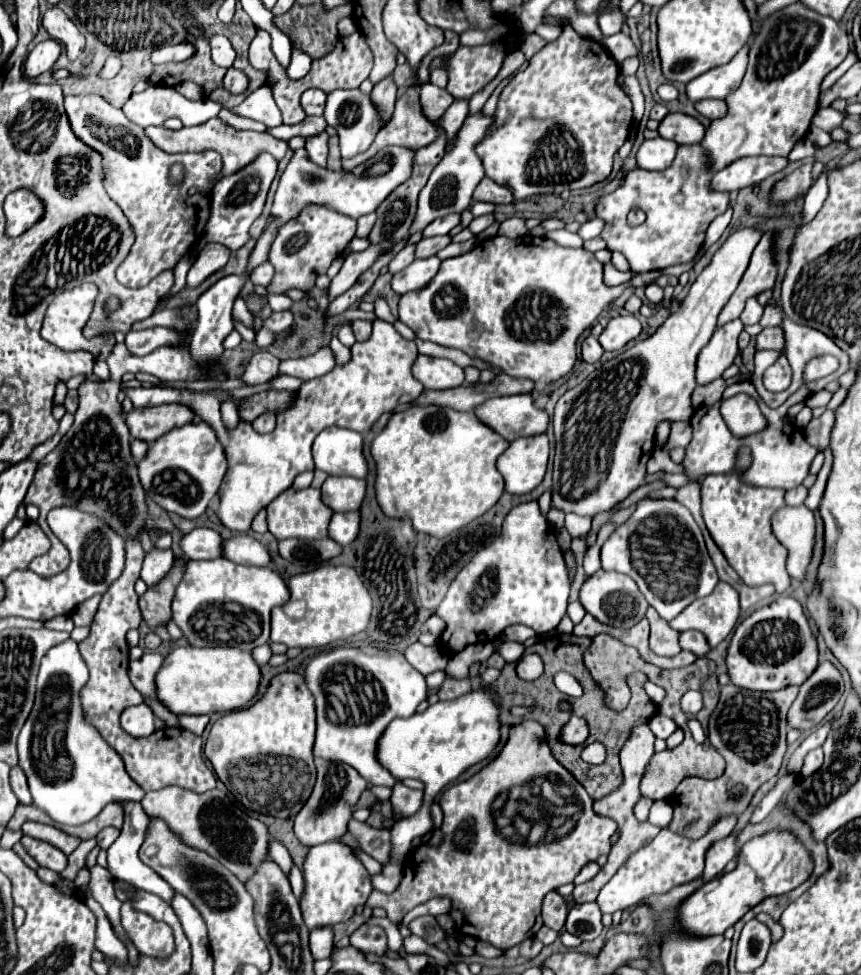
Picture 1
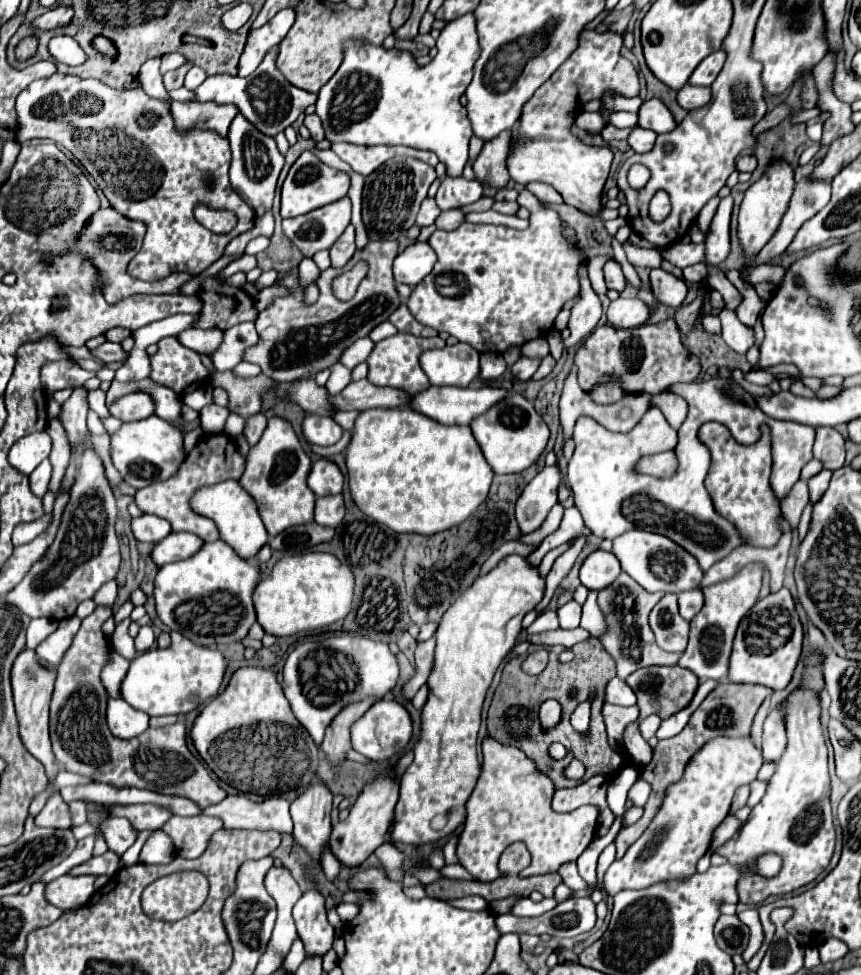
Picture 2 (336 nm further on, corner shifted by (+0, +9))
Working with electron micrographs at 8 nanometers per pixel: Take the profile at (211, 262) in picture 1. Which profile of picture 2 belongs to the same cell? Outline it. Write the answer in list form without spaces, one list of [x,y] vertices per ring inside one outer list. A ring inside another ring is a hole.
[[[175,337],[159,341],[159,351],[151,355],[151,375],[155,383],[171,387],[175,393],[185,395],[207,385],[209,371],[201,363],[199,353],[183,347]]]

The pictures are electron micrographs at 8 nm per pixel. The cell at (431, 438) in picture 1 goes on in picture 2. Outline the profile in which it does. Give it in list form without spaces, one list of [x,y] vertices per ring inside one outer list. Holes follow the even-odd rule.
[[[409,407],[361,411],[345,461],[355,505],[397,533],[433,535],[463,523],[483,503],[495,475],[469,425],[441,425]]]

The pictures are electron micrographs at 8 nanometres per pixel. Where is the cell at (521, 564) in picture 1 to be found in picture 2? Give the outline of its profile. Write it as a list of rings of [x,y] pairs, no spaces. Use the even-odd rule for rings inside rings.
[[[559,465],[545,467],[539,471],[533,481],[523,489],[523,495],[517,501],[515,515],[523,533],[531,533],[541,527],[551,507],[557,503],[557,487],[561,481]]]

